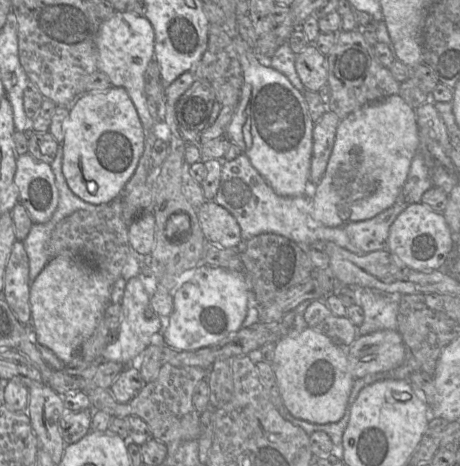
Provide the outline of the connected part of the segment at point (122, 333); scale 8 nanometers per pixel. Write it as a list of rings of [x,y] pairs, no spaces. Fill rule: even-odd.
[[[138,276],[126,282],[120,305],[122,307],[122,317],[119,329],[117,330],[118,338],[114,344],[107,344],[102,358],[106,361],[118,362],[127,366],[138,362],[143,351],[151,342],[151,337],[160,331],[162,320],[152,311],[150,296]]]

